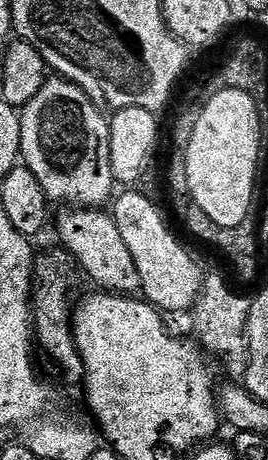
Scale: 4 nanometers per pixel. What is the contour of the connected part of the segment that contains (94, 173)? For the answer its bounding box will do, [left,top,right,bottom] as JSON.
[20,78,115,210]

